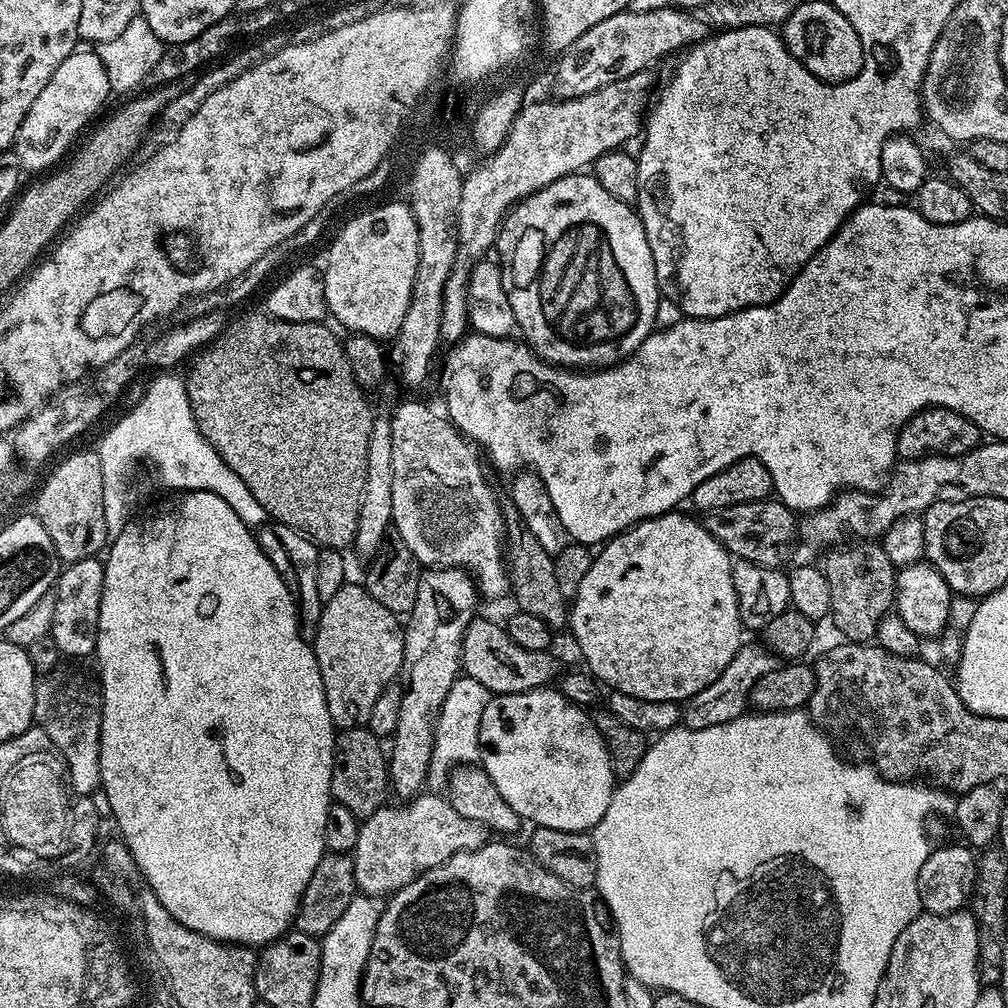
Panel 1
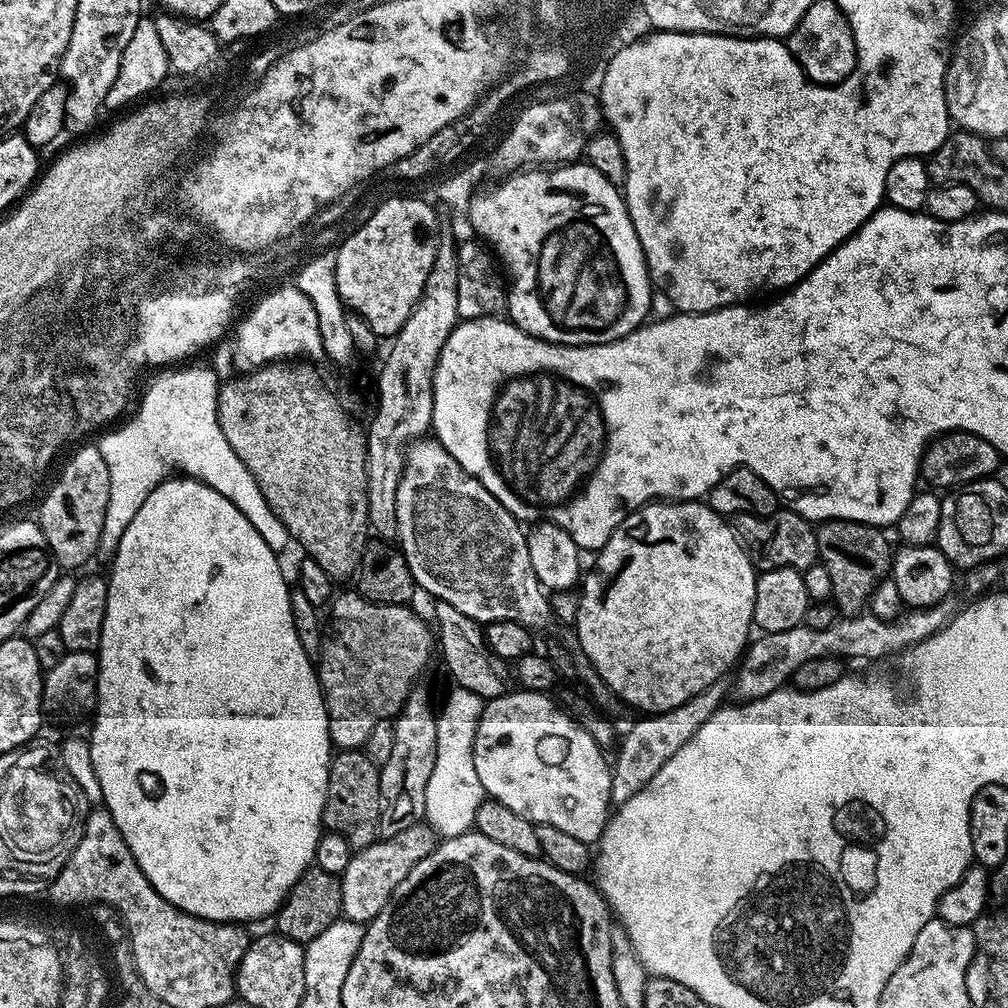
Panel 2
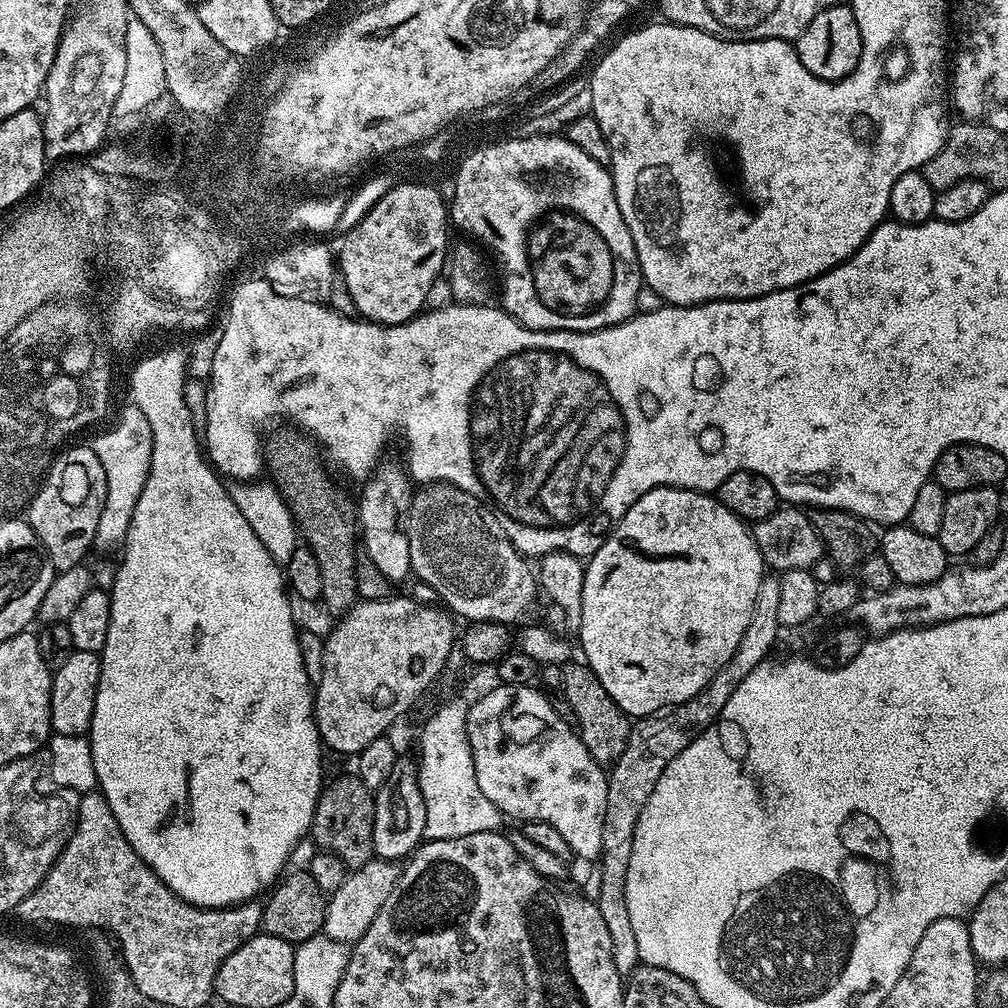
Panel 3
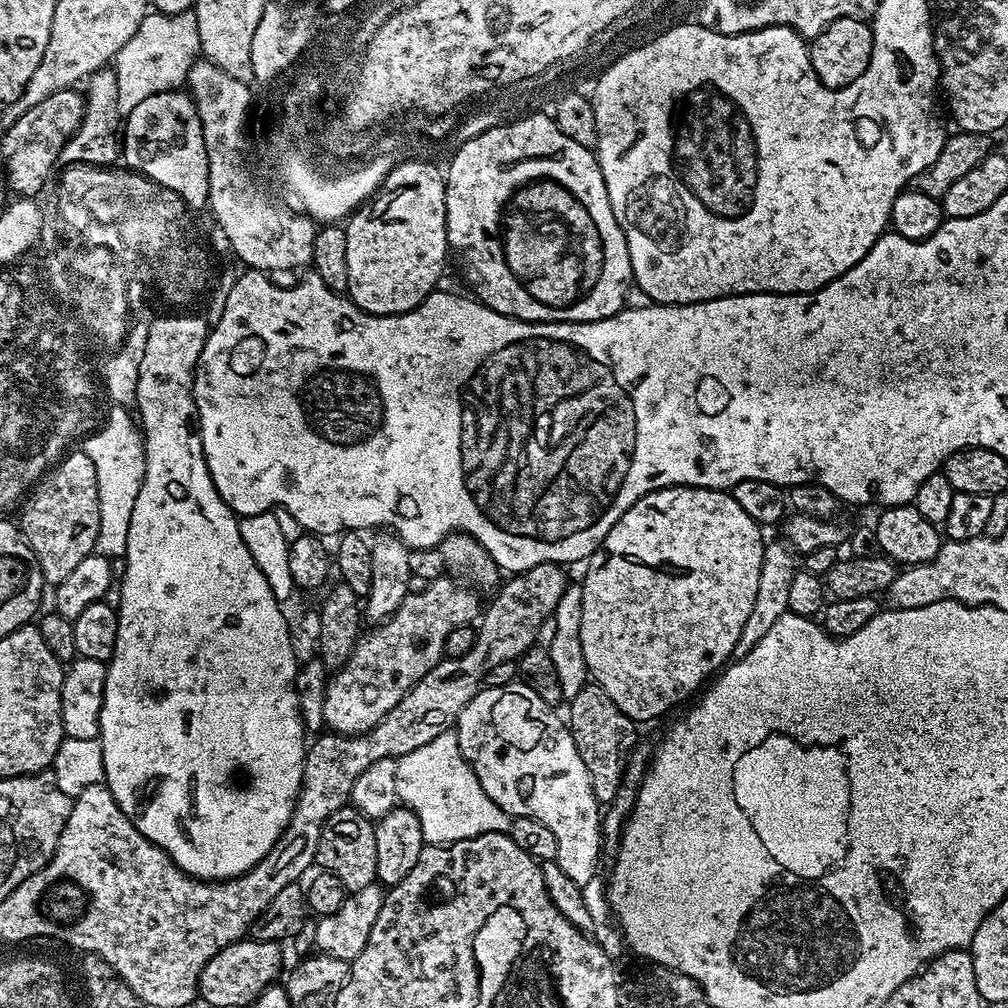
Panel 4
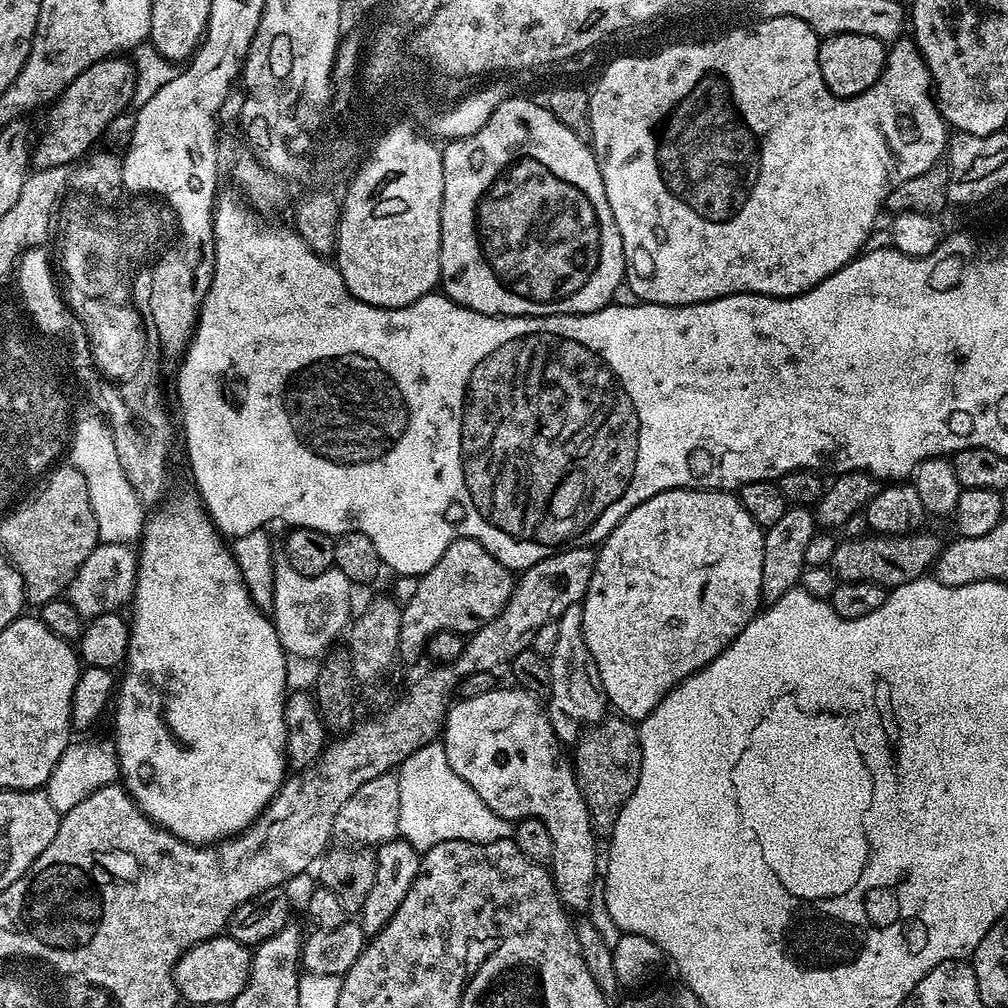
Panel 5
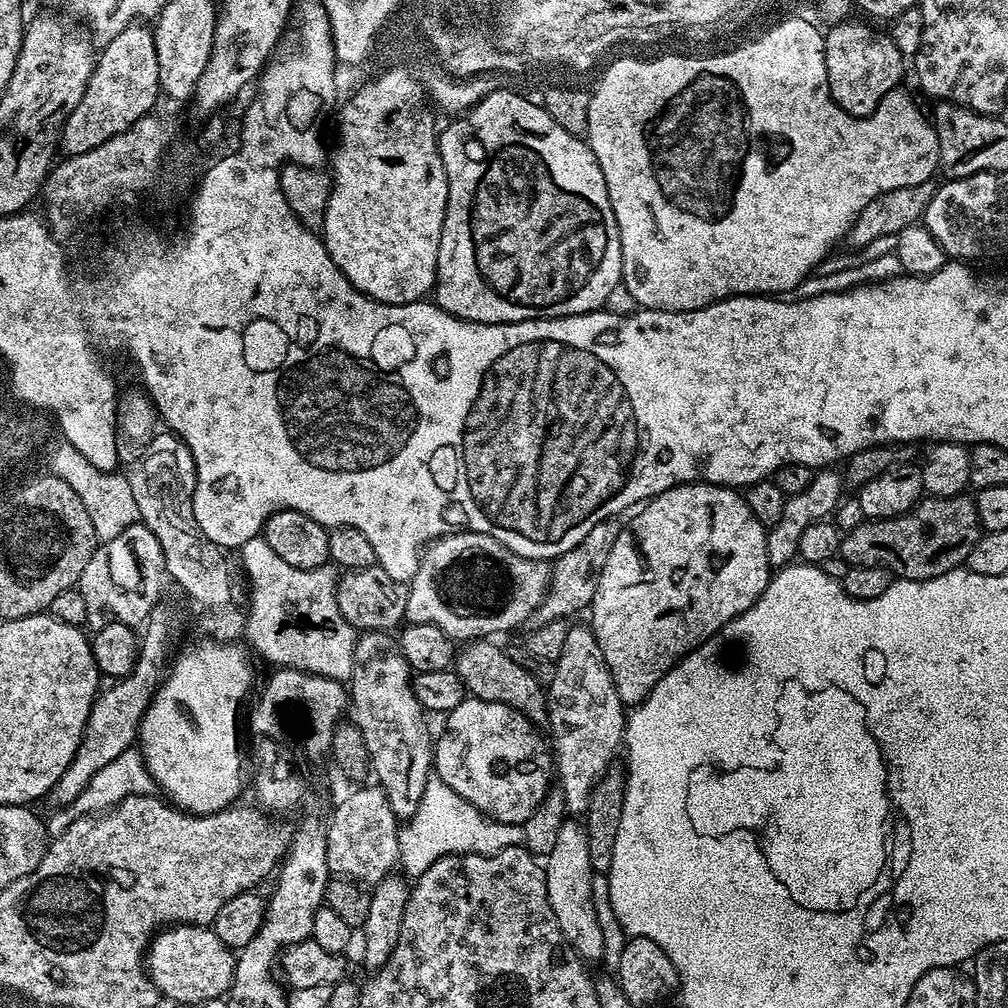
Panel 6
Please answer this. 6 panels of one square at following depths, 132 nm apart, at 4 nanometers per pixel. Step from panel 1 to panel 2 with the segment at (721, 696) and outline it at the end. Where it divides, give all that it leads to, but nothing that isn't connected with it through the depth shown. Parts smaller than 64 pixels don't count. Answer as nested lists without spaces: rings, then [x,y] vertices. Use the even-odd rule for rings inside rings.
[[[951,599],[940,600],[929,608],[913,608],[895,618],[857,614],[841,615],[834,626],[826,626],[826,630],[810,630],[806,627],[781,632],[766,632],[749,643],[743,657],[741,667],[735,673],[736,692],[741,701],[757,700],[766,694],[776,692],[791,681],[798,666],[823,656],[839,656],[852,660],[880,660],[883,656],[895,657],[912,645],[930,638],[935,632],[940,632],[948,625],[949,620],[956,615],[957,605],[952,605]]]

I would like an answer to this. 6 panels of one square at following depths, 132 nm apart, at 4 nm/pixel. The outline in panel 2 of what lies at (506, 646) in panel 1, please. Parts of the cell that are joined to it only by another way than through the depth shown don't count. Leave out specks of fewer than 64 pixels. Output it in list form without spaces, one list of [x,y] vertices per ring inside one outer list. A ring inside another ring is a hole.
[[[436,600],[433,605],[438,646],[439,649],[441,646],[446,668],[455,680],[453,683],[459,688],[478,694],[485,700],[503,696],[505,692],[509,691],[512,672],[507,661],[498,658],[488,649],[488,645],[484,641],[481,623],[465,616],[463,612],[456,610],[446,601]]]

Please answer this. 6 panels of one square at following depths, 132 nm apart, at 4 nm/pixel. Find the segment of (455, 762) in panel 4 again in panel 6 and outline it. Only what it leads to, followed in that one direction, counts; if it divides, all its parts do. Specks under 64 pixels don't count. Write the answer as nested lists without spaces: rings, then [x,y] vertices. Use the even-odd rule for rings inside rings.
[[[430,778],[422,790],[422,798],[414,814],[407,817],[408,824],[399,829],[399,867],[405,868],[412,878],[420,876],[427,868],[434,866],[438,858],[458,856],[465,852],[492,856],[498,850],[515,848],[524,843],[524,830],[519,824],[500,824],[479,812],[466,798],[454,794],[446,782]]]

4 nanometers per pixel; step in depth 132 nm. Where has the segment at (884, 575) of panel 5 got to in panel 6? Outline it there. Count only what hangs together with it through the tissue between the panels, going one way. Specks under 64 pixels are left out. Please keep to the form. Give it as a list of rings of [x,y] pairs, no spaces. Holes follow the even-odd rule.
[[[971,495],[928,496],[921,499],[918,507],[905,516],[885,520],[865,519],[854,530],[843,533],[839,555],[848,565],[882,566],[892,572],[893,577],[902,580],[933,580],[947,572],[957,571],[967,561],[970,550],[982,535],[980,519],[976,513],[976,502]]]

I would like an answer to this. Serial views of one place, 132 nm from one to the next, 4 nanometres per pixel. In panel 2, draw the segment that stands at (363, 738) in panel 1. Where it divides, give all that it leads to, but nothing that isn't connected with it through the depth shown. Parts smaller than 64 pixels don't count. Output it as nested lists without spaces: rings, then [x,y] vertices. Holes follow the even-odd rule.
[[[343,749],[333,755],[328,769],[327,802],[323,825],[343,836],[356,850],[377,839],[381,814],[381,782],[379,765],[361,749]]]

